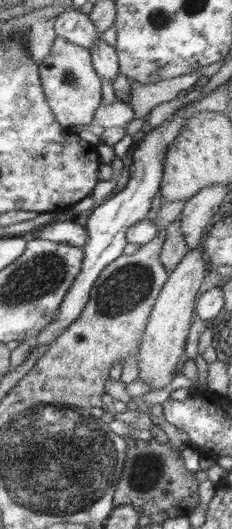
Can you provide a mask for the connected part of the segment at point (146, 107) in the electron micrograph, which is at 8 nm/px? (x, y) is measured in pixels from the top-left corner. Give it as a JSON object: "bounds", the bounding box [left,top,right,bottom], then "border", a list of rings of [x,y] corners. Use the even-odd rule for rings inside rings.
{"bounds":[129,72,202,119],"border":[[[195,72],[155,83],[141,84],[130,81],[129,104],[134,109],[135,119],[146,119],[155,106],[175,99],[180,91],[195,87],[202,75]]]}

